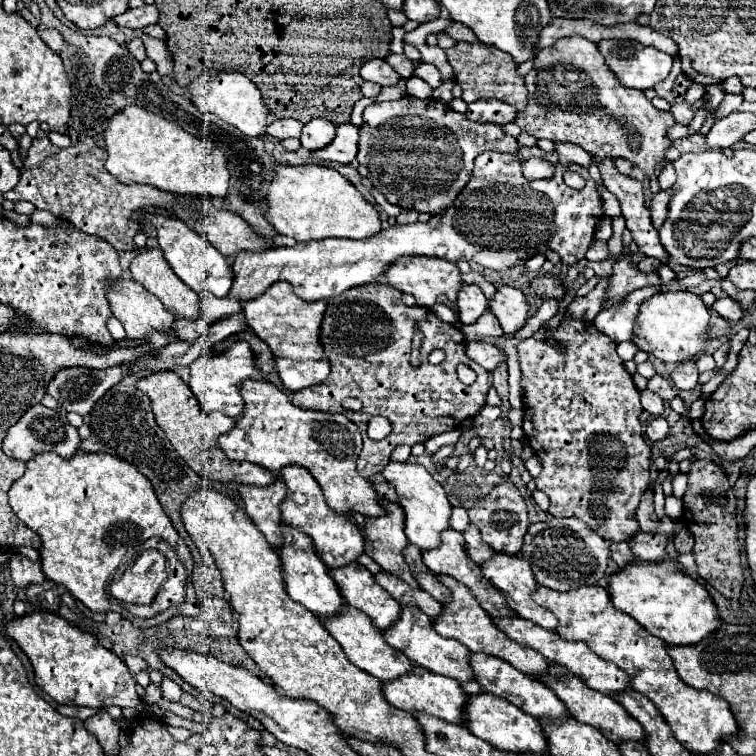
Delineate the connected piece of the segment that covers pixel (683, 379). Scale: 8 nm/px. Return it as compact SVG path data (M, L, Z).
M688 360L688 362L678 364L678 366L672 370L670 380L674 382L674 386L676 386L678 390L694 390L694 388L698 386L696 362L694 362L694 360Z

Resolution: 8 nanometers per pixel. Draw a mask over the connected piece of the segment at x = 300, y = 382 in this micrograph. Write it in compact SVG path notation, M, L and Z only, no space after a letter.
M276 282L262 296L244 304L244 314L250 330L270 346L282 384L290 392L310 388L330 376L330 360L318 342L324 312L326 302L306 302L298 298L288 282Z

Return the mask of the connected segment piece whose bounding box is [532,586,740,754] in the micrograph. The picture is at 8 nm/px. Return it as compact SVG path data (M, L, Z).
M540 586L532 594L532 598L534 602L548 608L558 618L560 624L556 632L564 640L584 642L596 656L614 662L618 668L622 668L630 676L632 688L642 692L656 704L664 720L672 726L676 740L682 742L690 752L712 754L714 750L718 750L718 746L722 746L724 736L740 734L738 722L732 716L728 702L720 696L714 696L704 690L696 690L686 682L682 682L664 642L648 634L626 612L616 610L612 606L612 598L606 588L580 586L570 592L556 592Z

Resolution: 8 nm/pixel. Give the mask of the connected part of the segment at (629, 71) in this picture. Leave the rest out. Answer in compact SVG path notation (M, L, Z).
M602 40L598 50L620 82L636 90L654 88L668 78L672 68L672 56L634 40Z

